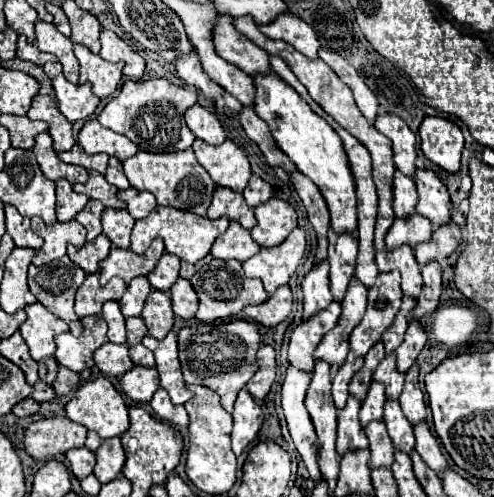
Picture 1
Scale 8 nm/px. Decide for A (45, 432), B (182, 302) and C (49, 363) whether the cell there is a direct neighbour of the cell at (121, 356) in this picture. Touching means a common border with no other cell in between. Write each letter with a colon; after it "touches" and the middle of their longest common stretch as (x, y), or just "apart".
A: apart
B: apart
C: apart

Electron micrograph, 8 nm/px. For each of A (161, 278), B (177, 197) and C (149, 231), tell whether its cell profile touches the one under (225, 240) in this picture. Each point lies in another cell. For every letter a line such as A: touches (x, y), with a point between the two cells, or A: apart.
A: apart
B: apart
C: touches (219, 235)

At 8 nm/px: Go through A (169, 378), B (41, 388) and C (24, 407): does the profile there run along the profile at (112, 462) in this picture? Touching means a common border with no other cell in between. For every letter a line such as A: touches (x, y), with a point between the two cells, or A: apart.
A: apart
B: apart
C: apart

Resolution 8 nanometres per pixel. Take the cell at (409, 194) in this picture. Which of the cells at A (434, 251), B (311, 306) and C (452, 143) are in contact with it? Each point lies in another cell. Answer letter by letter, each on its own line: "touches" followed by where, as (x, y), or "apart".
A: apart
B: apart
C: apart

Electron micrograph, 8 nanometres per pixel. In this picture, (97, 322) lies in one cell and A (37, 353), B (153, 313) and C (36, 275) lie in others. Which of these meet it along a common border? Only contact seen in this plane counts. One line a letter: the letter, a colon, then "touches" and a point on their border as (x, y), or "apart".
A: touches (54, 340)
B: apart
C: touches (80, 332)

